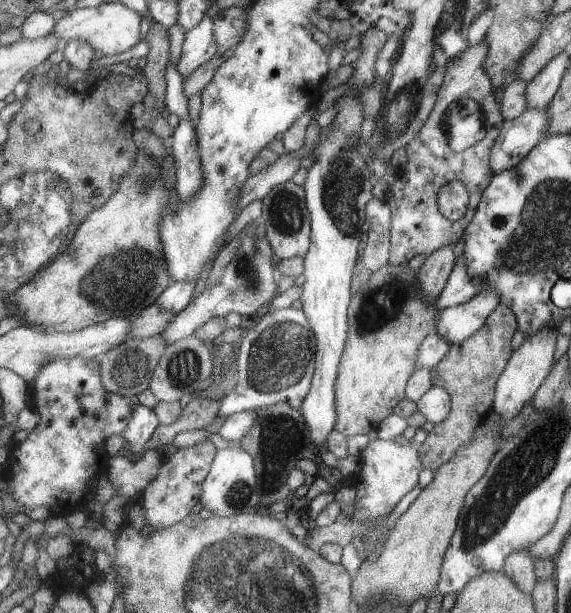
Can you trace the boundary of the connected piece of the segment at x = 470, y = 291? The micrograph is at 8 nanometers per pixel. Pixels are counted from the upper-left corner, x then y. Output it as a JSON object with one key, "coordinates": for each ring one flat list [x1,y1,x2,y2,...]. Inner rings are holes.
{"coordinates":[[462,253,455,261,445,288,438,294,435,306,437,306,437,310,441,310,453,305,466,303,473,299,479,291,474,281,470,279,470,276,467,276,465,258,463,258]]}

